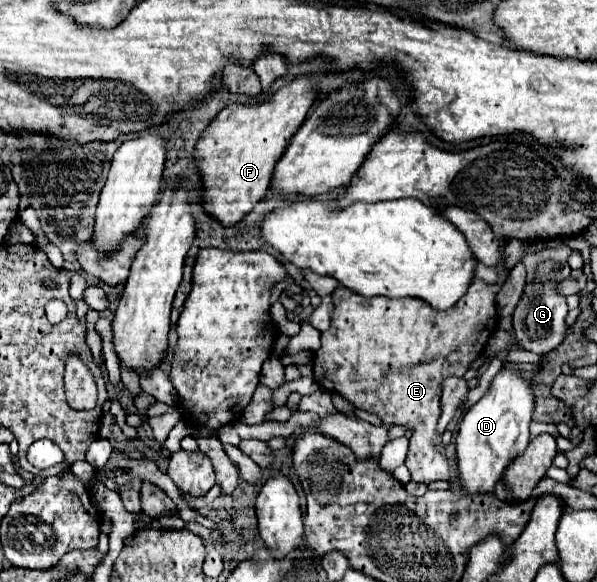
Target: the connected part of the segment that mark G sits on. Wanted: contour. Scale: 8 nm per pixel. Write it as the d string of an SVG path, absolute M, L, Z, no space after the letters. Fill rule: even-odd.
M542 261L542 263L536 265L534 279L526 283L522 299L520 299L520 303L518 303L518 307L514 309L514 315L512 315L514 335L516 335L518 345L524 351L546 355L562 343L562 339L568 331L568 327L566 327L568 307L566 307L566 297L556 289L556 281L566 279L568 275L570 275L570 265L568 263Z

